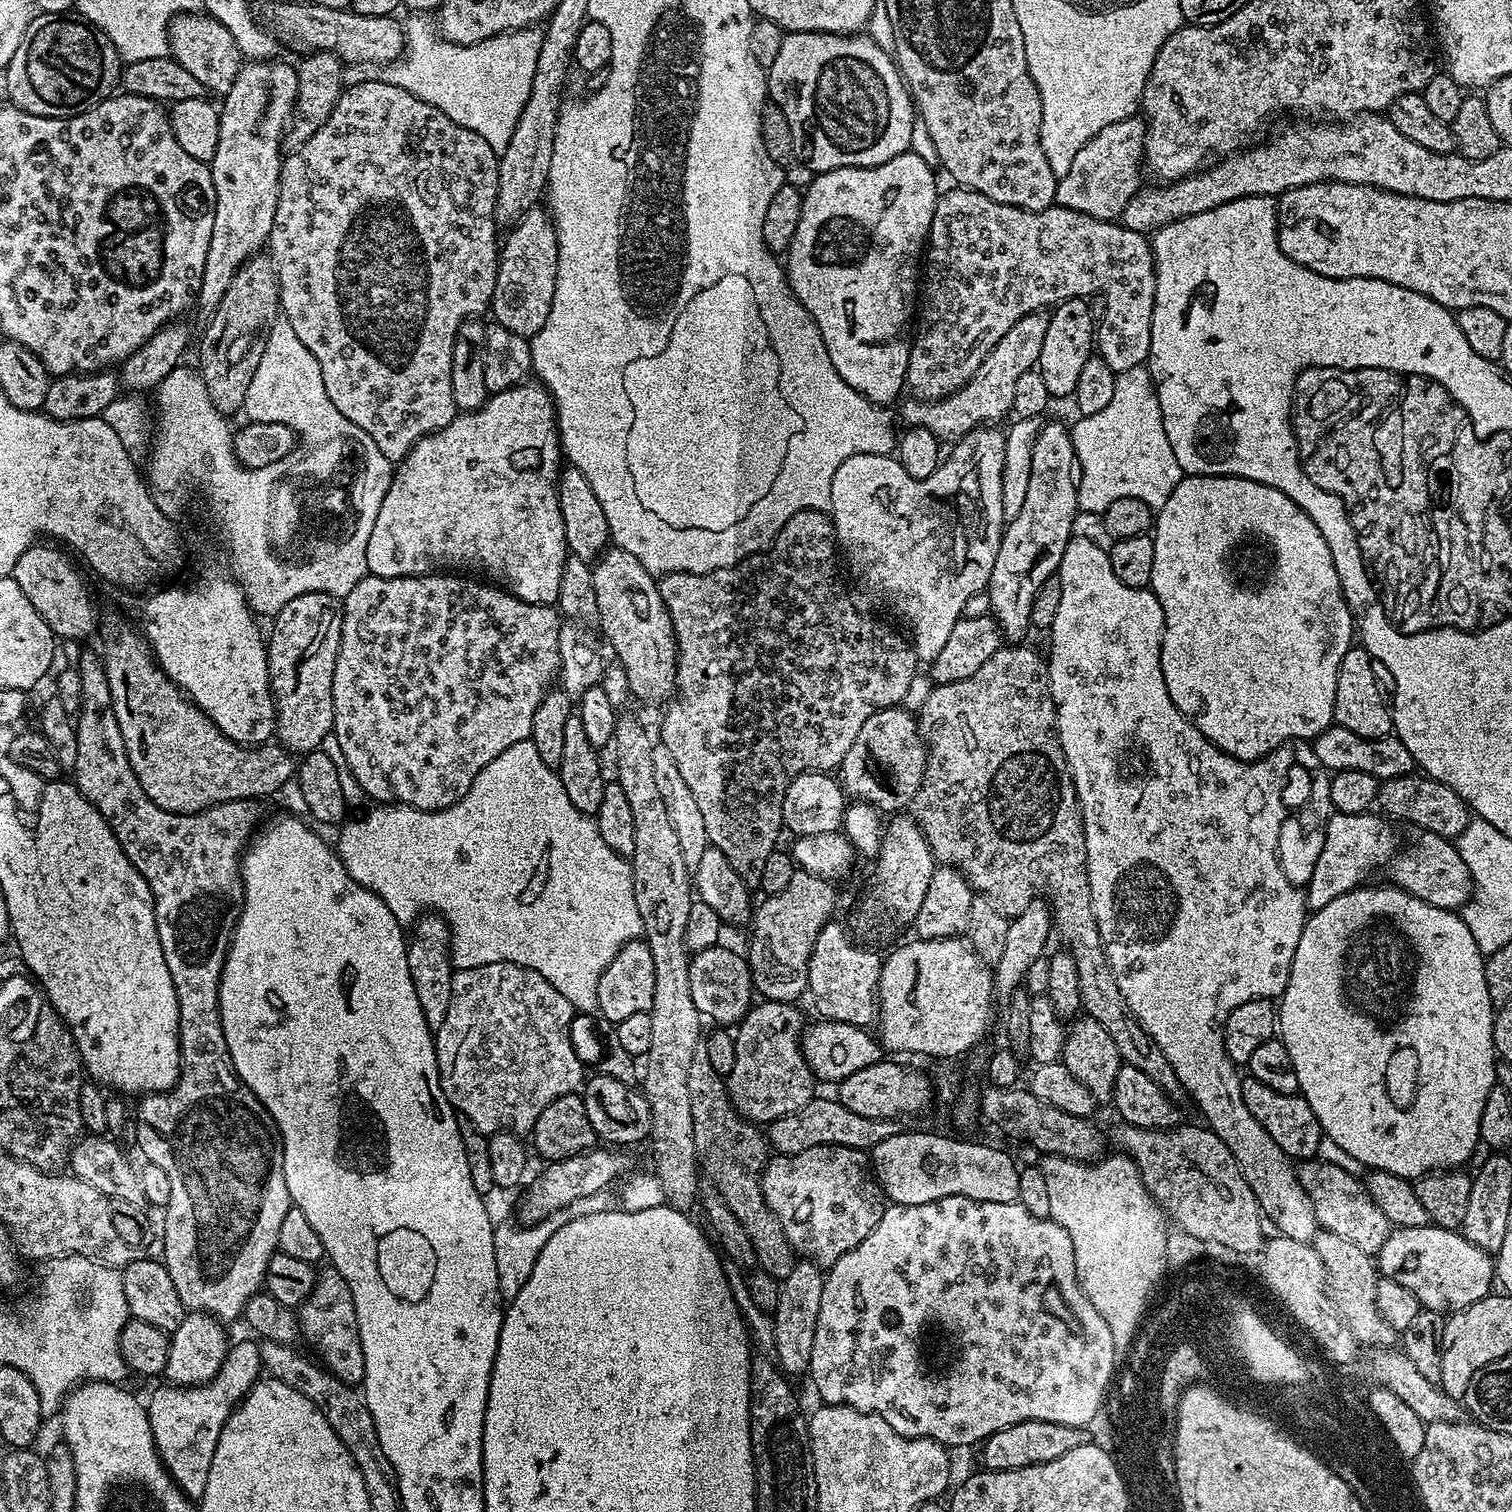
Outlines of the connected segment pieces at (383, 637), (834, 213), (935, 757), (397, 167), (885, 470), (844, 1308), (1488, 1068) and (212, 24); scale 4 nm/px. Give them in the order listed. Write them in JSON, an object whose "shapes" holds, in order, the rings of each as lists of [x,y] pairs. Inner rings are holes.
{"shapes":[[[[369,574],[360,579],[358,586],[354,586],[348,596],[343,597],[342,603],[344,617],[338,662],[334,666],[332,731],[338,738],[340,755],[348,764],[352,777],[356,779],[356,785],[365,797],[373,796],[376,799],[373,801],[376,802],[409,804],[422,812],[437,812],[439,808],[449,808],[463,798],[466,790],[470,790],[474,778],[487,764],[494,762],[494,758],[498,758],[502,750],[510,750],[514,742],[522,742],[531,737],[534,710],[538,710],[538,702],[542,702],[544,693],[549,691],[550,685],[557,679],[560,667],[558,634],[562,616],[555,607],[547,604],[527,604],[499,586],[469,578],[464,574],[429,574],[398,578],[382,578]]],[[[906,151],[898,154],[898,158],[890,158],[890,162],[882,162],[882,166],[873,168],[835,168],[829,172],[822,172],[811,177],[808,189],[803,189],[802,218],[798,218],[798,230],[794,230],[794,238],[790,242],[786,253],[786,275],[792,293],[798,302],[814,318],[818,330],[822,334],[822,342],[826,342],[826,350],[830,354],[830,362],[834,362],[834,370],[858,394],[862,394],[871,404],[889,406],[896,399],[901,399],[900,391],[905,391],[908,378],[908,363],[910,362],[910,336],[904,331],[908,323],[913,323],[914,309],[918,304],[918,281],[922,276],[922,253],[928,242],[928,231],[934,218],[934,206],[938,195],[936,188],[936,173],[934,168],[927,165],[918,154]]],[[[1001,646],[990,658],[990,662],[982,665],[982,670],[970,674],[970,678],[962,678],[962,682],[950,682],[949,684],[936,684],[932,693],[918,713],[920,734],[924,737],[926,745],[926,759],[924,761],[924,777],[920,783],[918,794],[913,798],[910,805],[910,815],[920,830],[920,835],[927,842],[932,857],[941,865],[949,868],[957,868],[968,879],[969,884],[977,893],[983,894],[1004,913],[1011,918],[1022,914],[1026,906],[1030,906],[1037,898],[1046,898],[1052,910],[1052,923],[1055,935],[1065,940],[1067,951],[1071,952],[1074,962],[1078,966],[1078,990],[1080,991],[1080,1008],[1087,1015],[1094,1018],[1094,1022],[1102,1022],[1110,1038],[1114,1038],[1114,1046],[1118,1046],[1118,1054],[1123,1063],[1130,1066],[1138,1066],[1146,1078],[1153,1080],[1158,1087],[1169,1094],[1181,1091],[1181,1086],[1176,1081],[1176,1072],[1170,1066],[1166,1054],[1146,1034],[1146,1030],[1137,1022],[1136,1016],[1126,1006],[1126,998],[1118,990],[1118,982],[1108,965],[1108,959],[1104,953],[1104,943],[1098,934],[1098,924],[1091,910],[1090,882],[1087,876],[1086,842],[1084,841],[1084,825],[1080,818],[1080,801],[1076,799],[1076,787],[1072,781],[1072,775],[1068,769],[1068,763],[1064,757],[1064,751],[1060,740],[1056,737],[1056,707],[1052,705],[1052,695],[1048,689],[1048,666],[1043,655],[1031,652],[1024,646]]],[[[379,78],[372,80],[364,80],[361,84],[345,87],[340,93],[338,102],[334,106],[334,110],[330,114],[330,118],[326,118],[326,122],[314,134],[314,138],[310,138],[298,150],[287,153],[283,157],[280,166],[280,193],[278,194],[278,206],[274,210],[274,226],[268,235],[267,251],[272,257],[272,263],[276,265],[276,277],[280,283],[280,303],[283,319],[290,322],[290,326],[294,326],[294,334],[298,338],[298,342],[302,342],[302,346],[306,346],[306,350],[310,350],[310,354],[314,354],[314,358],[321,366],[322,381],[326,386],[326,392],[330,396],[330,400],[338,408],[340,413],[346,418],[350,418],[354,425],[361,427],[366,434],[370,434],[370,438],[374,438],[374,442],[378,446],[378,450],[382,450],[382,454],[386,454],[386,458],[393,462],[404,460],[410,450],[423,436],[434,434],[438,430],[442,430],[446,426],[450,426],[450,422],[458,415],[458,409],[454,398],[452,397],[452,387],[450,386],[450,362],[454,358],[454,338],[458,334],[458,326],[462,326],[464,320],[470,320],[479,317],[481,314],[489,311],[492,303],[492,295],[494,294],[494,282],[496,281],[496,271],[500,265],[500,257],[498,255],[498,236],[496,240],[496,231],[498,225],[496,223],[496,199],[498,198],[498,174],[500,173],[500,162],[498,153],[490,150],[487,145],[486,138],[480,136],[477,132],[466,130],[462,126],[458,126],[450,118],[446,118],[446,114],[442,114],[442,110],[438,110],[434,106],[430,106],[426,102],[422,102],[412,92],[402,90],[393,84],[382,82]]],[[[981,426],[968,432],[962,439],[951,445],[952,453],[945,455],[940,465],[930,474],[930,478],[910,478],[895,455],[889,454],[854,454],[834,470],[834,482],[830,482],[830,519],[839,551],[848,559],[848,568],[856,579],[856,584],[876,604],[889,608],[896,616],[908,620],[908,628],[912,631],[910,643],[916,649],[916,658],[920,662],[931,662],[943,650],[950,638],[950,630],[964,616],[964,607],[974,594],[985,591],[988,579],[994,570],[994,558],[998,558],[998,546],[1006,527],[1002,510],[1002,468],[1006,458],[1005,433],[999,432],[996,426]]],[[[951,1196],[929,1204],[889,1203],[882,1214],[882,1222],[878,1222],[878,1226],[870,1230],[858,1246],[854,1246],[854,1250],[842,1254],[842,1258],[827,1269],[824,1277],[822,1306],[818,1306],[818,1326],[814,1330],[814,1354],[808,1367],[821,1401],[872,1412],[890,1422],[898,1434],[910,1438],[925,1436],[953,1449],[963,1444],[979,1445],[998,1430],[1006,1430],[1006,1426],[1014,1426],[1018,1422],[1048,1422],[1048,1418],[1054,1418],[1054,1396],[1076,1396],[1072,1394],[1074,1388],[1068,1392],[1066,1386],[1082,1384],[1082,1358],[1092,1356],[1092,1352],[1086,1352],[1088,1348],[1080,1342],[1080,1338],[1074,1338],[1062,1322],[1040,1308],[1044,1284],[1054,1282],[1050,1280],[1054,1236],[1060,1236],[1060,1240],[1066,1242],[1066,1230],[1062,1230],[1058,1222],[1051,1218],[1034,1218],[1034,1214],[1018,1202],[982,1202],[965,1196]]],[[[1395,886],[1368,887],[1350,889],[1334,898],[1334,902],[1322,906],[1322,910],[1312,912],[1304,923],[1298,950],[1294,950],[1288,985],[1278,1000],[1278,1032],[1286,1050],[1290,1050],[1294,1070],[1298,1070],[1299,1095],[1310,1102],[1310,1110],[1314,1110],[1314,1118],[1318,1118],[1323,1135],[1338,1142],[1346,1154],[1358,1158],[1365,1169],[1389,1172],[1415,1182],[1437,1170],[1456,1170],[1467,1165],[1476,1144],[1480,1142],[1482,1106],[1486,1106],[1486,1094],[1497,1087],[1498,1057],[1492,1033],[1494,1005],[1490,990],[1486,990],[1485,953],[1480,951],[1478,942],[1474,942],[1474,934],[1470,934],[1463,915],[1430,906],[1430,902],[1422,902],[1422,898],[1414,898],[1414,894]]],[[[203,11],[182,12],[168,24],[168,50],[172,59],[178,61],[209,93],[228,93],[234,86],[242,67],[240,51],[236,49],[234,34],[222,26],[213,16]]]]}

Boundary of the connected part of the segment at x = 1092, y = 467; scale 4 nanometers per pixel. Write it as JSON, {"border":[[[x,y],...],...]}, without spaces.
{"border":[[[1147,367],[1119,373],[1110,403],[1098,414],[1080,416],[1077,421],[1070,431],[1078,465],[1076,502],[1081,513],[1102,514],[1118,498],[1138,498],[1154,510],[1166,506],[1166,498],[1174,494],[1182,473],[1174,450],[1170,450],[1166,426],[1162,426],[1156,385]]]}

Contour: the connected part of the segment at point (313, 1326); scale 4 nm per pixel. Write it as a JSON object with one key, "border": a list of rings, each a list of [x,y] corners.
{"border":[[[331,1266],[325,1268],[325,1272],[321,1271],[317,1275],[314,1290],[298,1309],[298,1332],[302,1340],[304,1336],[305,1342],[320,1355],[319,1363],[341,1384],[360,1386],[363,1385],[366,1374],[366,1358],[362,1354],[362,1342],[358,1334],[358,1318],[354,1314],[354,1298],[350,1294],[350,1286],[346,1286],[346,1278],[342,1278],[342,1274],[338,1274],[336,1268]]]}

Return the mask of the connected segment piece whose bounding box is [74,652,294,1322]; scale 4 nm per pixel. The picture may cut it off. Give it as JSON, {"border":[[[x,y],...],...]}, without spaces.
{"border":[[[84,652],[80,656],[80,711],[75,717],[76,733],[78,734],[78,758],[74,769],[74,783],[88,801],[102,814],[102,818],[110,826],[114,838],[122,846],[126,858],[146,878],[152,891],[156,905],[156,929],[158,942],[162,942],[162,954],[166,958],[166,966],[170,970],[170,978],[174,982],[174,990],[178,998],[178,1018],[180,1019],[180,1077],[176,1079],[173,1088],[167,1092],[148,1094],[136,1108],[136,1144],[140,1147],[143,1159],[149,1164],[160,1167],[170,1177],[170,1202],[163,1209],[164,1216],[164,1256],[162,1263],[170,1274],[170,1282],[174,1282],[174,1290],[178,1290],[178,1298],[182,1298],[188,1312],[206,1312],[221,1322],[228,1320],[239,1321],[244,1314],[244,1307],[250,1297],[261,1291],[264,1276],[268,1272],[270,1258],[278,1251],[278,1229],[286,1219],[286,1214],[294,1207],[290,1198],[290,1190],[286,1190],[286,1170],[284,1169],[284,1147],[280,1137],[280,1127],[266,1110],[266,1106],[257,1096],[240,1081],[240,1075],[234,1070],[234,1062],[230,1058],[230,1050],[226,1046],[226,1034],[222,1034],[222,1018],[220,1017],[220,1003],[218,990],[220,989],[220,975],[228,947],[232,945],[232,932],[240,917],[240,907],[244,902],[244,883],[240,880],[240,862],[244,849],[248,847],[254,833],[257,831],[260,820],[259,803],[256,800],[232,800],[229,804],[216,804],[207,809],[206,814],[158,814],[158,809],[150,798],[146,798],[146,790],[134,781],[134,770],[126,762],[122,730],[118,730],[118,722],[110,718],[110,701],[108,698],[108,683],[104,673],[101,657],[92,652]]]}

